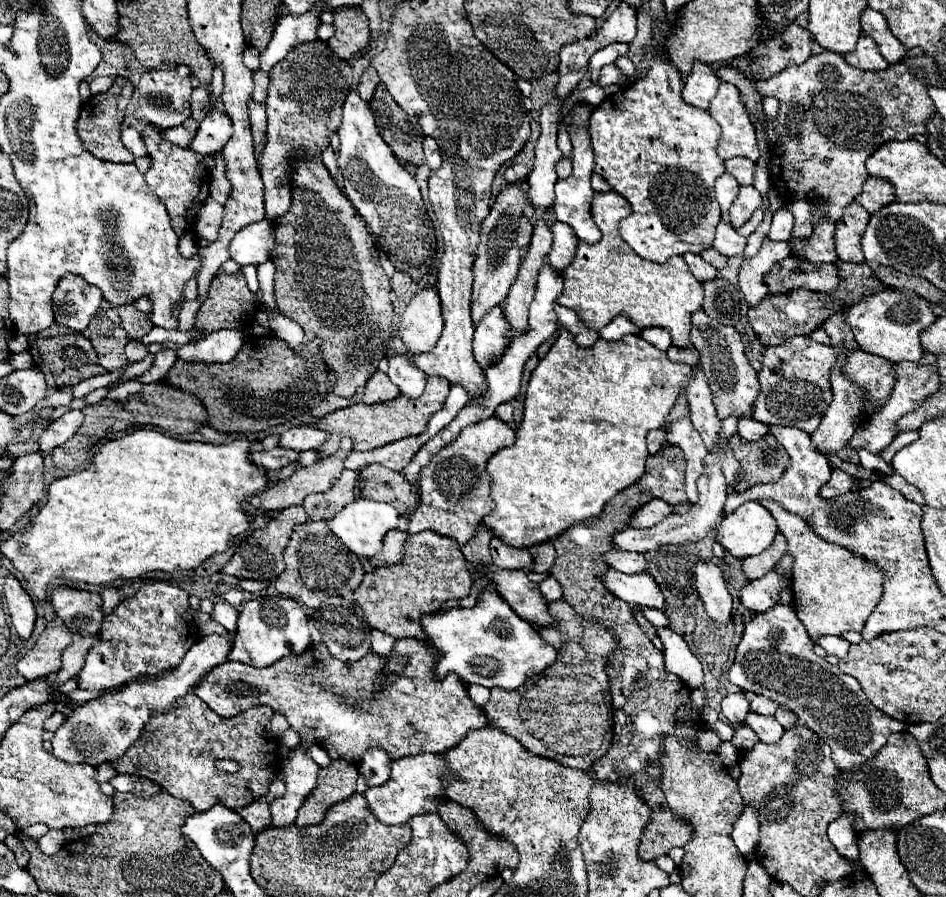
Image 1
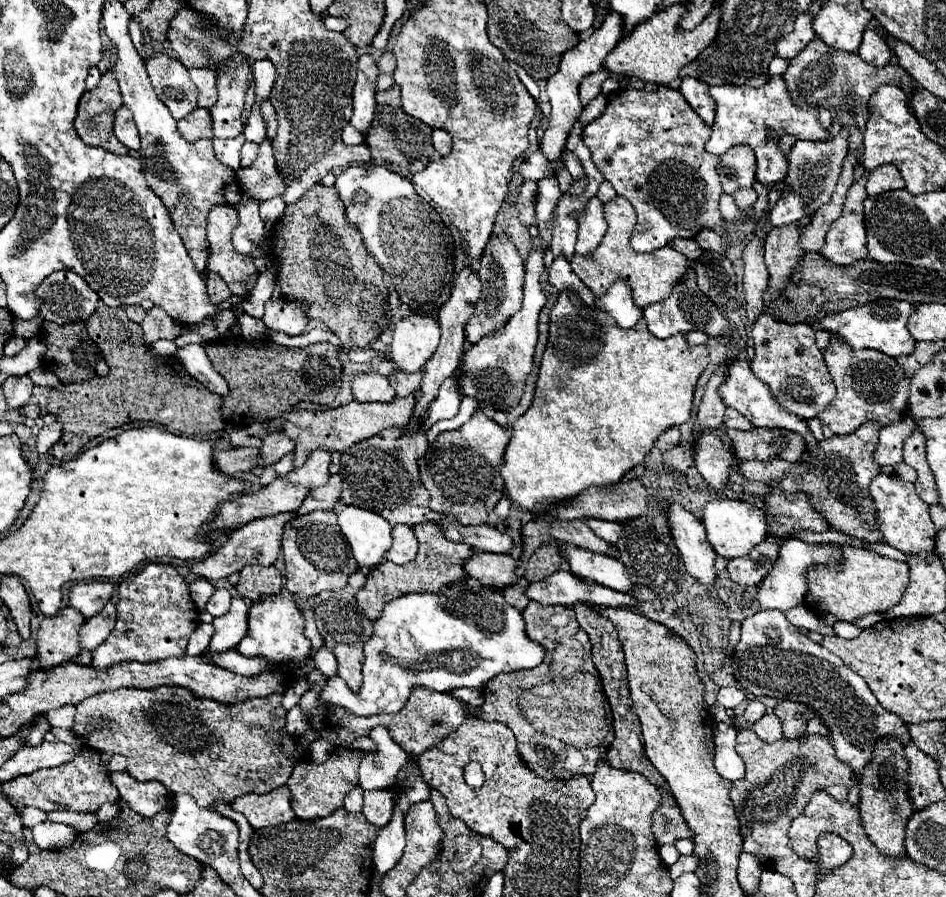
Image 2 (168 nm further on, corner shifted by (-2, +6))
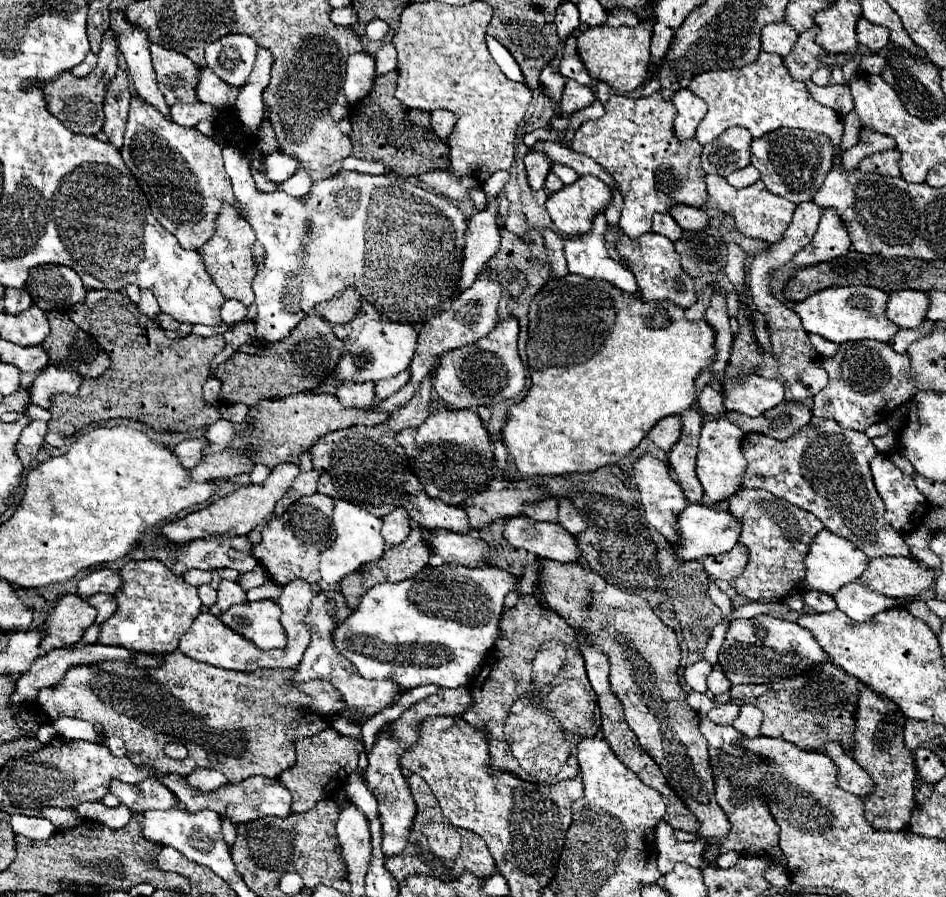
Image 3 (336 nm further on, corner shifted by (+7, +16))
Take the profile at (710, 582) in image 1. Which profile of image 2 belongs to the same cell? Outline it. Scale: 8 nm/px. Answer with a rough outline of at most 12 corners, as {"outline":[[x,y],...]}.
{"outline":[[677,502],[667,508],[671,538],[687,572],[713,586],[717,554],[703,524]]}

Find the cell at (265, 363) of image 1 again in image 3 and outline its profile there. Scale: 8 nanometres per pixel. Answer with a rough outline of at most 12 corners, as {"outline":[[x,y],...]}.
{"outline":[[310,314],[286,340],[236,352],[214,372],[220,402],[312,392],[342,342]]}

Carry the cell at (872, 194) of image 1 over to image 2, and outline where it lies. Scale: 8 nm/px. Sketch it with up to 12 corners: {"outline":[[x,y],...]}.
{"outline":[[883,164],[869,172],[867,194],[905,188],[893,164]]}

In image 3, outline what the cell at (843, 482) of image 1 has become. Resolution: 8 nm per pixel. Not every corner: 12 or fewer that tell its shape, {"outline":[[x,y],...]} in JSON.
{"outline":[[740,488],[746,598],[794,594],[794,576],[824,524],[766,490]]}

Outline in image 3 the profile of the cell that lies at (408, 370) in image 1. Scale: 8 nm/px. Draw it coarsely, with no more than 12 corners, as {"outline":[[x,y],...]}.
{"outline":[[410,370],[376,382],[380,400],[396,394],[410,382]]}

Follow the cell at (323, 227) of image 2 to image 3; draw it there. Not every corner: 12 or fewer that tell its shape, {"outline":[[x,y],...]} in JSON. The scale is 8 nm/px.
{"outline":[[344,288],[314,312],[332,324],[346,324],[362,308],[362,296]]}

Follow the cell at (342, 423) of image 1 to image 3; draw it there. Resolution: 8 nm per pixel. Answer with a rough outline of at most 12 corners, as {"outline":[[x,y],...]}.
{"outline":[[334,394],[260,400],[240,432],[274,468],[328,432],[376,426],[380,408]]}

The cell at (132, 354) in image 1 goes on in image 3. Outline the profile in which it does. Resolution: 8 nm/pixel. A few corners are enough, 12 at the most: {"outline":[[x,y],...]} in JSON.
{"outline":[[140,290],[138,308],[144,316],[158,324],[162,314],[150,290]]}

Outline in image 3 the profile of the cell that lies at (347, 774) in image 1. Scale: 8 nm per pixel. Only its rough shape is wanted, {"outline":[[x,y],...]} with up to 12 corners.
{"outline":[[326,728],[296,742],[280,780],[292,812],[346,784],[364,744]]}

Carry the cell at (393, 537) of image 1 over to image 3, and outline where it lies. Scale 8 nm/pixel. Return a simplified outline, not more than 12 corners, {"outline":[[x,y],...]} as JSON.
{"outline":[[404,508],[382,518],[382,538],[388,546],[402,544],[410,534]]}

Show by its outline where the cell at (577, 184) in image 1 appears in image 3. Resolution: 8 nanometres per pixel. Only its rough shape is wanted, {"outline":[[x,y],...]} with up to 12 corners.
{"outline":[[606,216],[564,240],[568,270],[636,296],[636,278],[610,260]]}

